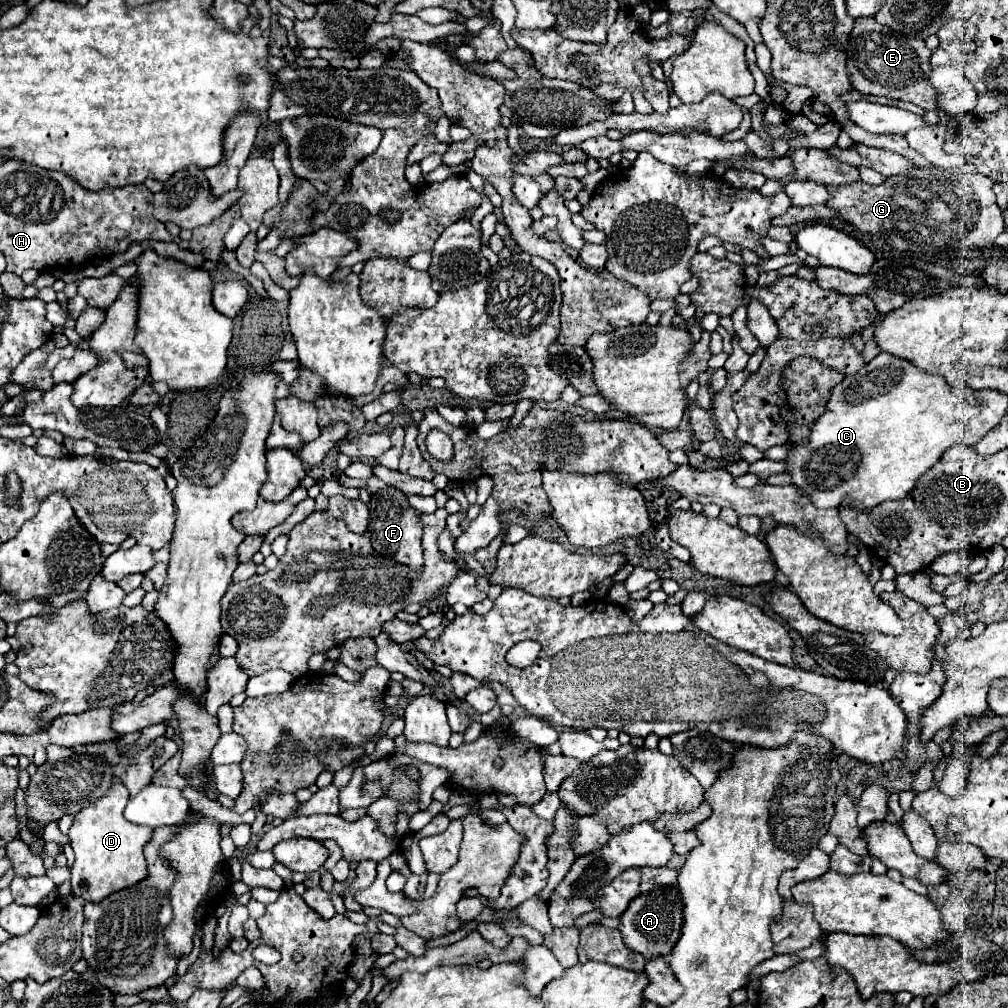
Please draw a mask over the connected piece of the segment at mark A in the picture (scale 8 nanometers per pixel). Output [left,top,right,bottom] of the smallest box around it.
[620,888,680,958]

